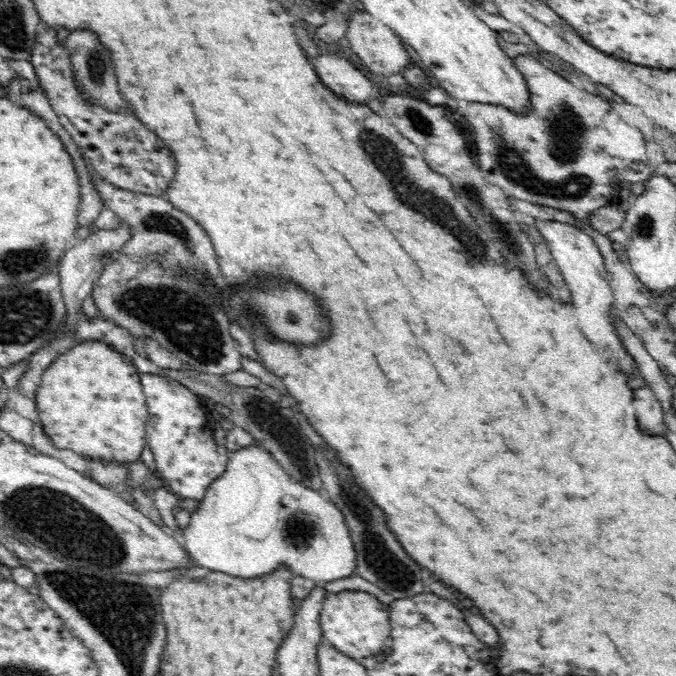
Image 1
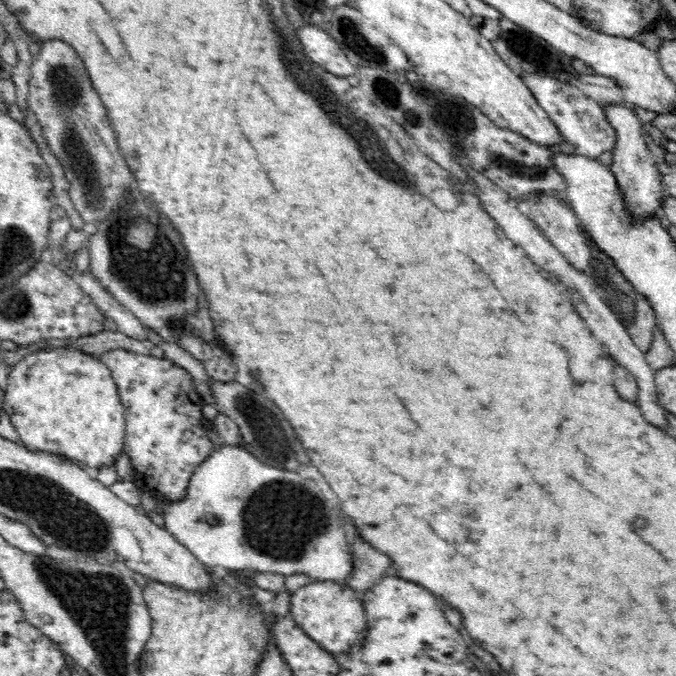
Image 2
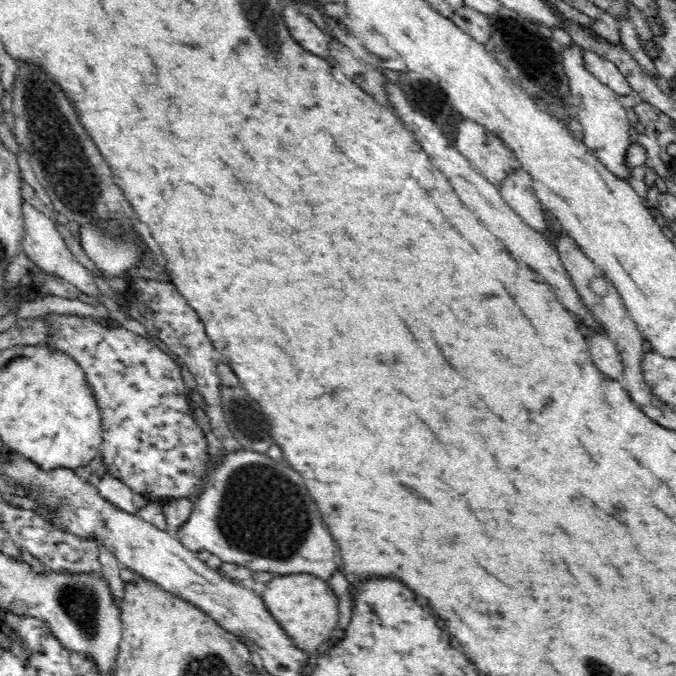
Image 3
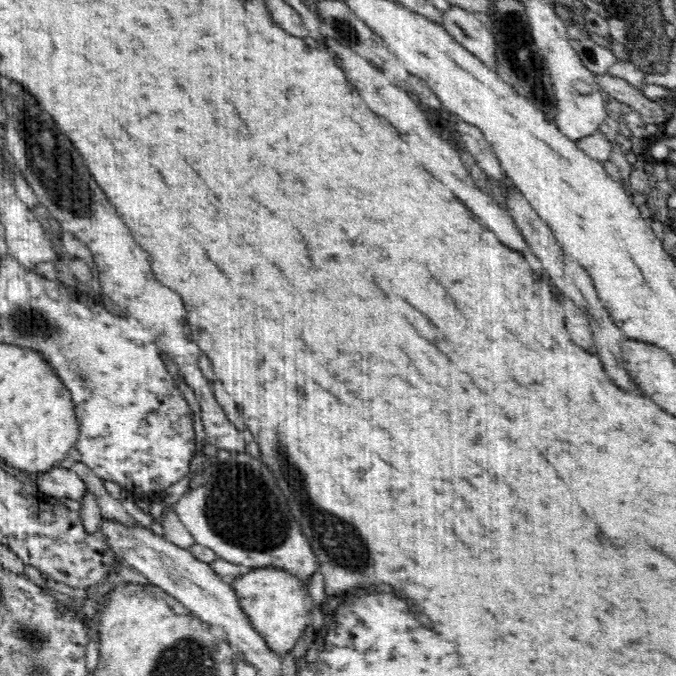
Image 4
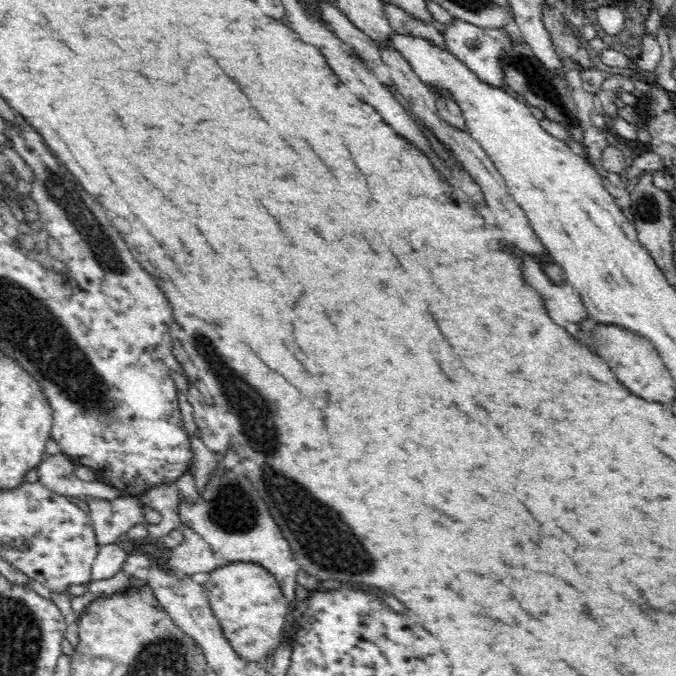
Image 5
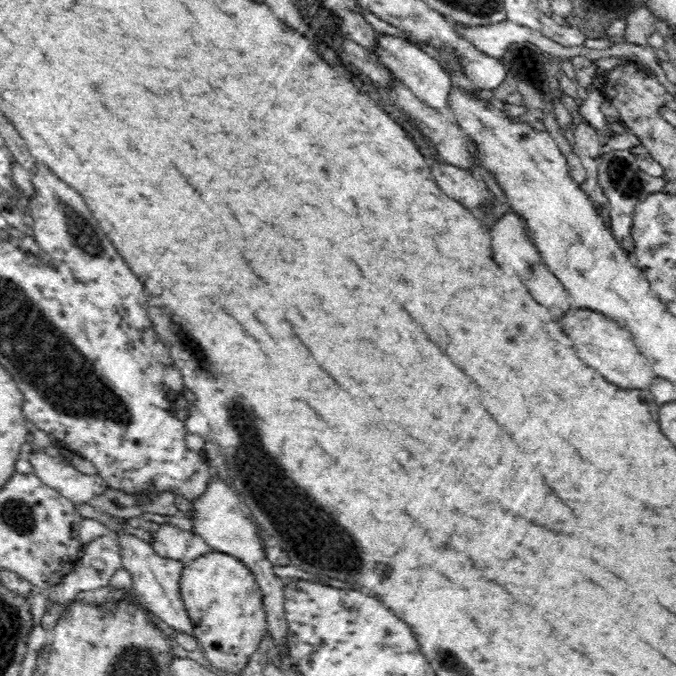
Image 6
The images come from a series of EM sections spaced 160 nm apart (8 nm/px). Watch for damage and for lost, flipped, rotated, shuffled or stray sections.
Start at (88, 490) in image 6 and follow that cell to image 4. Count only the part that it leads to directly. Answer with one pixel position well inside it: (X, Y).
(64, 483)

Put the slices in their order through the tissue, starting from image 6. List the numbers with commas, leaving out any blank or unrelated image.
6, 5, 4, 3, 2, 1

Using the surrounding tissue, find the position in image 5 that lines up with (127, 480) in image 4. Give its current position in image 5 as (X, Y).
(127, 480)

